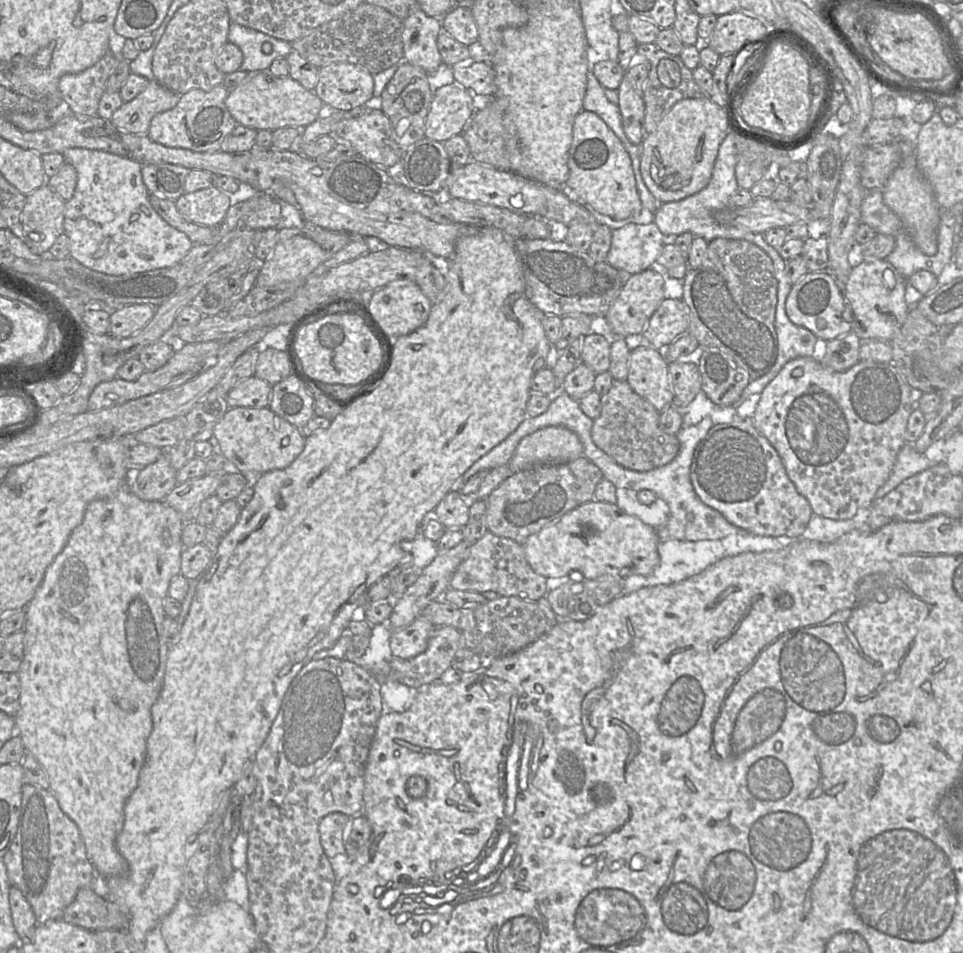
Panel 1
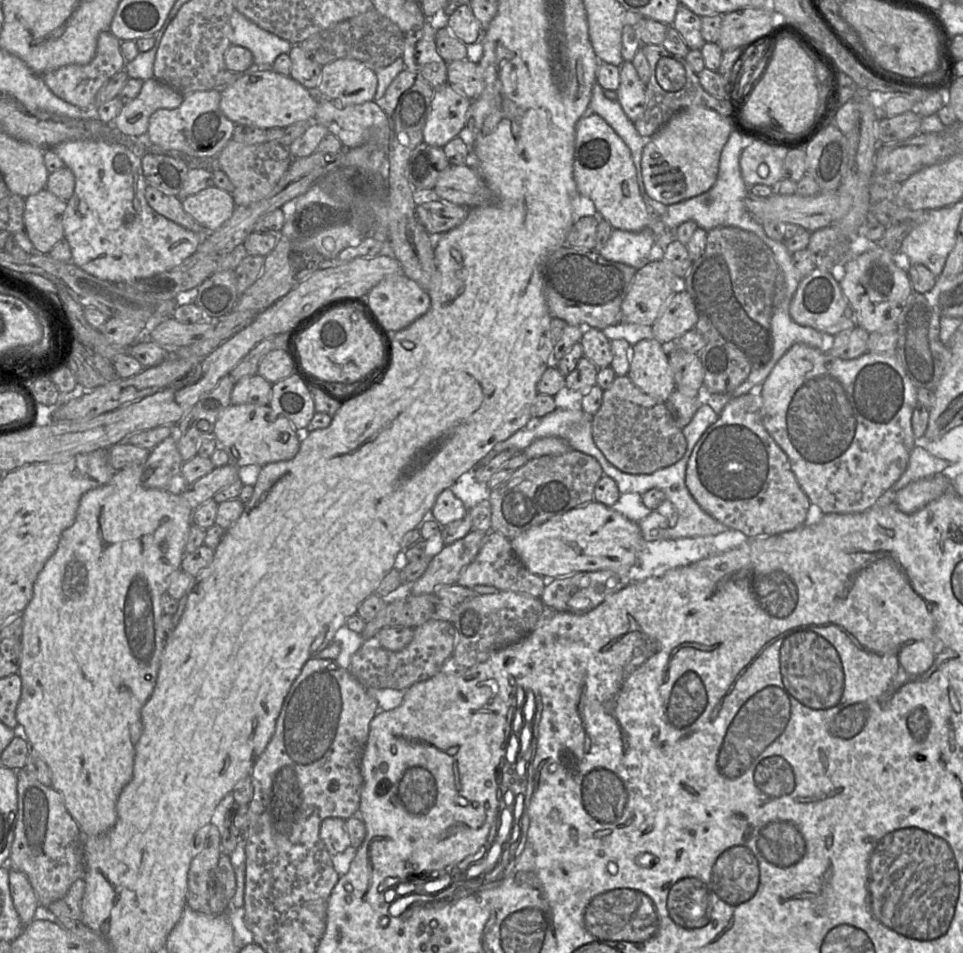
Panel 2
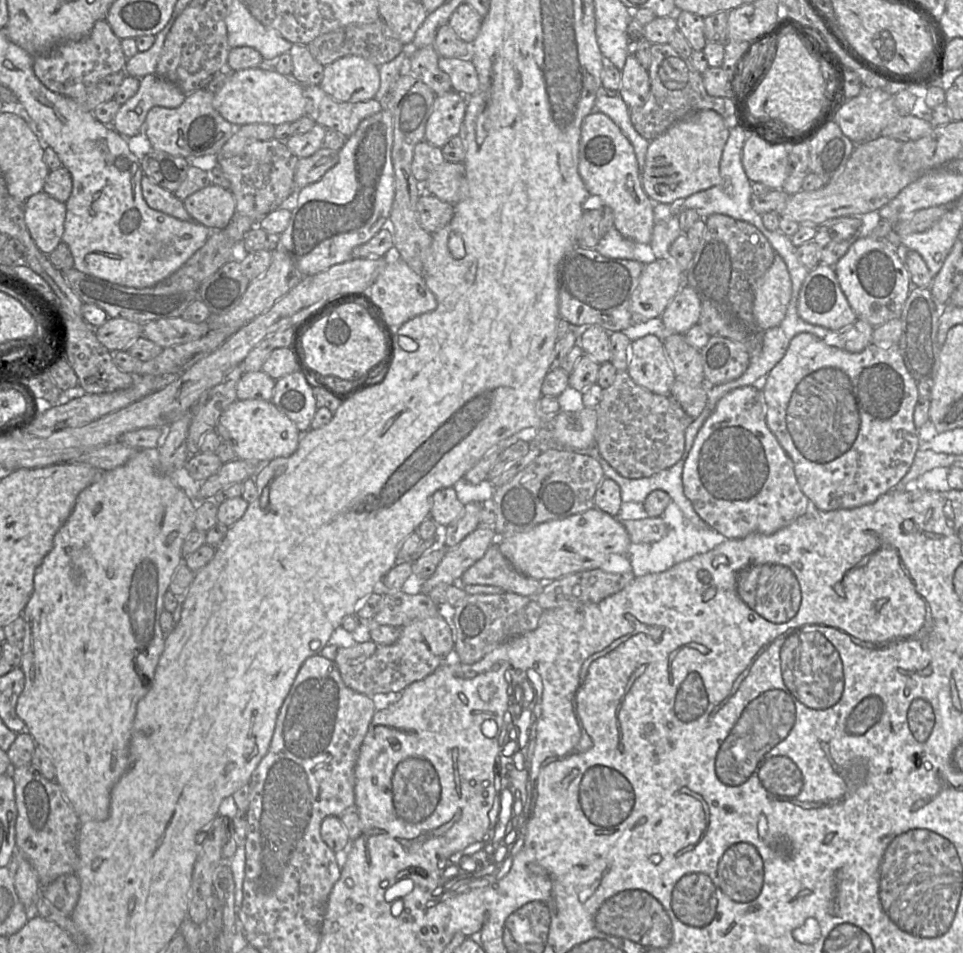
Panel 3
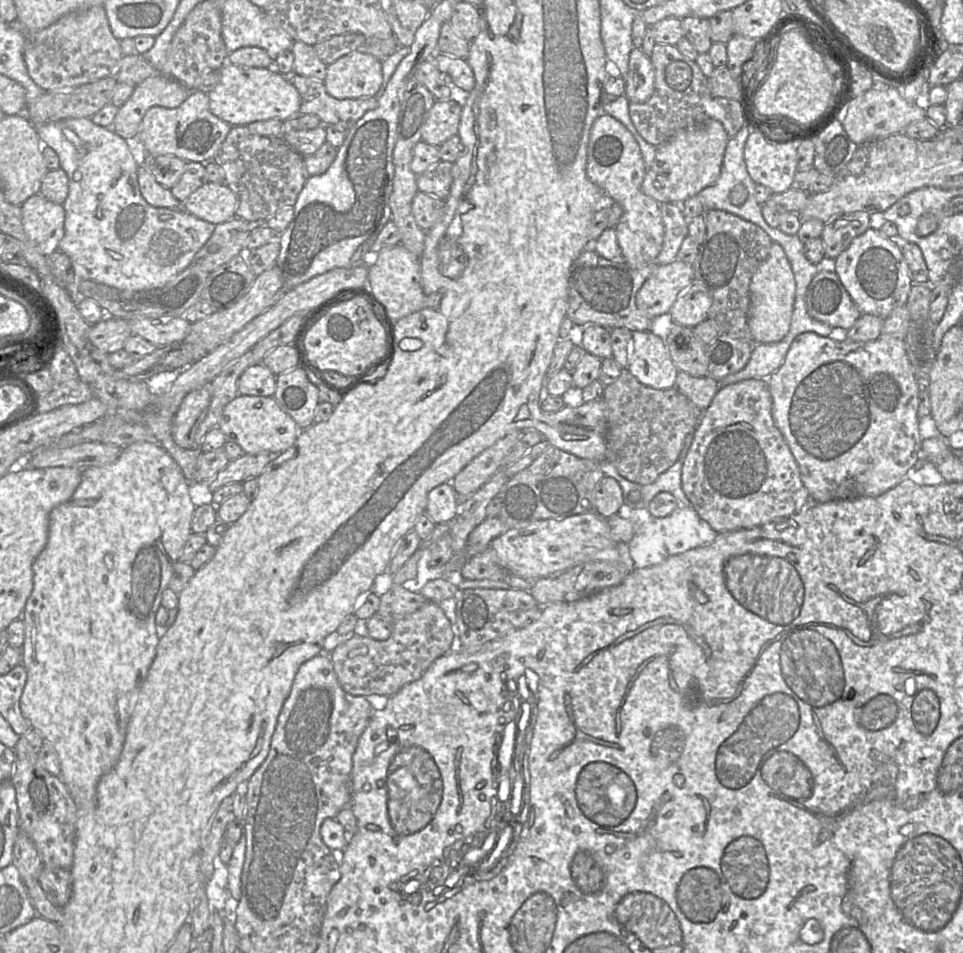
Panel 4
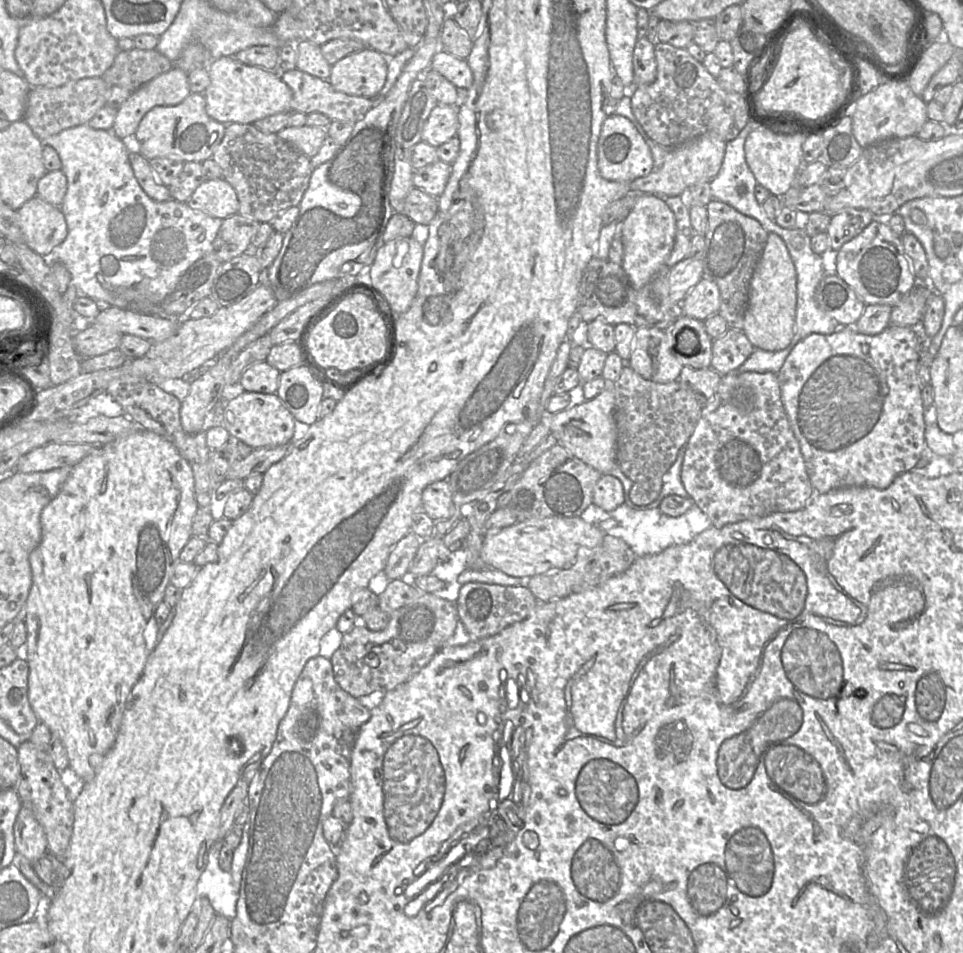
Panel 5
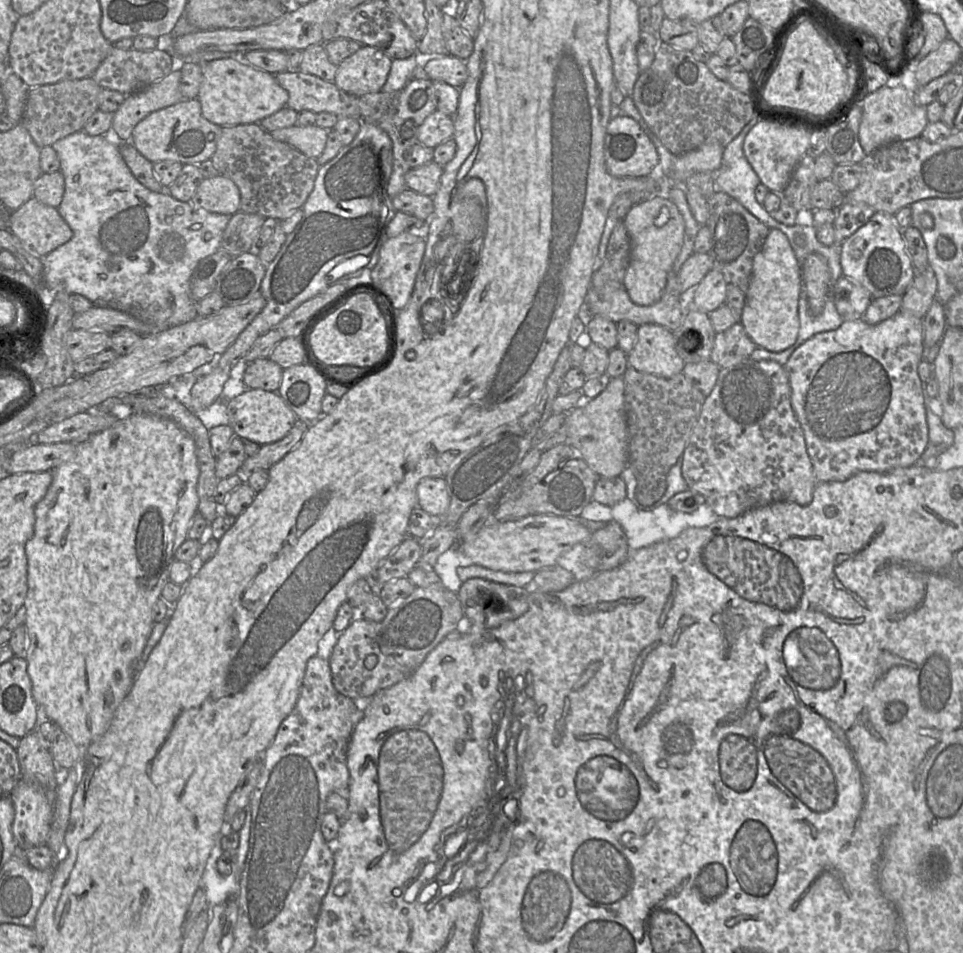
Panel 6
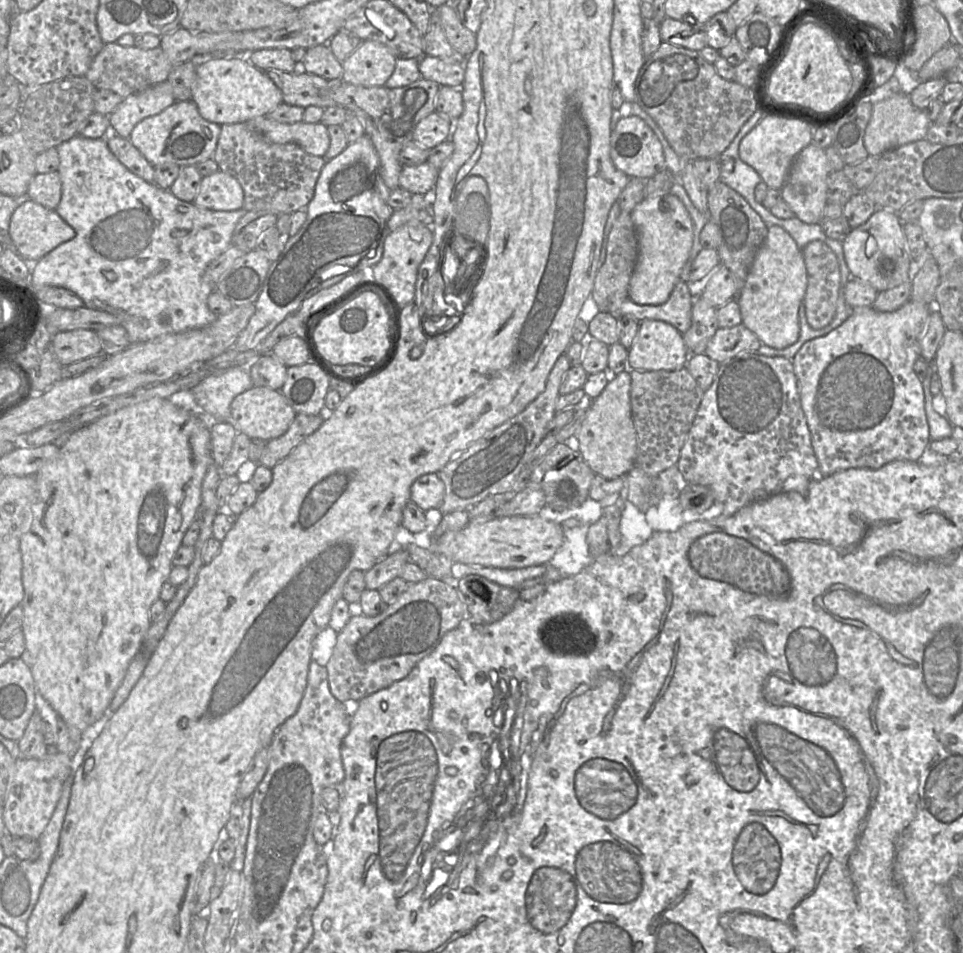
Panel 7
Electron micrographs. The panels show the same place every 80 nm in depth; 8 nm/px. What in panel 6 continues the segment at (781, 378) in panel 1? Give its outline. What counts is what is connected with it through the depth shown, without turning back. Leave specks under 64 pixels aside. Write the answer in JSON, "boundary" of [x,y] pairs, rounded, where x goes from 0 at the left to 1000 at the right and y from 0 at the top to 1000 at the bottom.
{"boundary":[[[936,326],[910,341],[903,341],[895,334],[876,337],[868,346],[845,352],[822,370],[814,383],[821,405],[821,424],[835,453],[838,474],[849,507],[876,505],[894,494],[921,495],[955,486],[955,480],[966,465],[960,422],[960,406],[963,402],[958,402],[953,392],[953,383],[958,376],[958,335]]]}

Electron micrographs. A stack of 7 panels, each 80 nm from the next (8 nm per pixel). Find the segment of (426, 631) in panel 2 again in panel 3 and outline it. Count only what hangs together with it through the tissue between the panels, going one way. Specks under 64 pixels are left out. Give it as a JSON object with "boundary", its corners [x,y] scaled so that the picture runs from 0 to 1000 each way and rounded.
{"boundary":[[[456,644],[431,651],[417,658],[416,666],[409,676],[397,677],[385,672],[352,680],[348,696],[359,720],[387,730],[393,727],[417,726],[429,716],[451,705],[470,685],[470,662],[465,652]]]}

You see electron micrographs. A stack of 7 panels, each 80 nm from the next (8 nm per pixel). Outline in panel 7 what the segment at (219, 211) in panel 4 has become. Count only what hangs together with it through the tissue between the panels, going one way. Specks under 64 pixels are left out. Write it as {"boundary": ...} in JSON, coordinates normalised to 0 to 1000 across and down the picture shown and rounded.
{"boundary":[[[229,178],[210,187],[202,215],[222,221],[252,218],[253,199],[248,190]]]}

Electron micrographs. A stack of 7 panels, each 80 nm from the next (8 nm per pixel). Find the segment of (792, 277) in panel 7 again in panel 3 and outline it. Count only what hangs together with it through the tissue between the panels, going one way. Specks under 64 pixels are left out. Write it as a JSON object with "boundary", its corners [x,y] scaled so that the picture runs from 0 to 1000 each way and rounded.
{"boundary":[[[805,265],[804,274],[786,295],[782,331],[793,346],[808,342],[815,334],[822,308],[822,297],[816,276]]]}

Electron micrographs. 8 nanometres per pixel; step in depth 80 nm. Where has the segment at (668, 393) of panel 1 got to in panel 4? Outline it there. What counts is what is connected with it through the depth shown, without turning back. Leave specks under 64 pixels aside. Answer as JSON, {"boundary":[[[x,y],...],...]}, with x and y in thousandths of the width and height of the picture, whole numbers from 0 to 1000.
{"boundary":[[[675,347],[656,349],[654,381],[650,386],[670,405],[679,408],[701,406],[705,388],[691,358]]]}

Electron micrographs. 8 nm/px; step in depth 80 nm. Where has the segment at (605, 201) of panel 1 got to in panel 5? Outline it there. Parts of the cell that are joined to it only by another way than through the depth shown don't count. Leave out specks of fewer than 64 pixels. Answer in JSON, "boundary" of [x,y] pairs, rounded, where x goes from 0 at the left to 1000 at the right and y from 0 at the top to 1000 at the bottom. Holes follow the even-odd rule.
{"boundary":[[[632,121],[626,129],[620,152],[621,177],[633,190],[655,191],[679,177],[676,157],[657,129],[649,122]],[[667,204],[652,227],[644,232],[643,248],[648,258],[646,280],[659,303],[666,303],[675,297],[680,289],[692,281],[702,249],[702,230],[700,224],[687,206]]]}

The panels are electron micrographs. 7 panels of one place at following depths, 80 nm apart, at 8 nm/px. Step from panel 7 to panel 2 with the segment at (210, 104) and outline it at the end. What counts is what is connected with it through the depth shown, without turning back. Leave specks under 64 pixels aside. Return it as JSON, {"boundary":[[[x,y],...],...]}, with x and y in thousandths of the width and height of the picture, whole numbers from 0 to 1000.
{"boundary":[[[262,68],[238,91],[229,95],[228,115],[244,130],[272,135],[296,134],[312,127],[324,128],[329,115],[325,95],[304,82],[286,76],[279,68]]]}

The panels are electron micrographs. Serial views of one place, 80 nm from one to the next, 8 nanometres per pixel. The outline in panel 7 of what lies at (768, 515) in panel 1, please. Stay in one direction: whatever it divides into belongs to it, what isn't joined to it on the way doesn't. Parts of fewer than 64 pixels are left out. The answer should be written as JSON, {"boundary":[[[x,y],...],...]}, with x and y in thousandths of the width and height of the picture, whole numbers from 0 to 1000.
{"boundary":[[[782,369],[767,370],[748,381],[739,404],[731,412],[703,490],[713,507],[731,509],[739,515],[742,526],[751,529],[753,541],[810,517],[837,519],[842,506],[849,501],[849,483],[822,379]]]}

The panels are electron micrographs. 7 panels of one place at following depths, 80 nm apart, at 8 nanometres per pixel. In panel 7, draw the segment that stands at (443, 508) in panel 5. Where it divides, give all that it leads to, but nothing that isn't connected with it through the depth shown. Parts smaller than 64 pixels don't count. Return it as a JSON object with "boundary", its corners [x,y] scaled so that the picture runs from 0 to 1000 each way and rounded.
{"boundary":[[[455,496],[434,501],[427,510],[427,524],[438,536],[456,533],[460,526],[462,510]]]}

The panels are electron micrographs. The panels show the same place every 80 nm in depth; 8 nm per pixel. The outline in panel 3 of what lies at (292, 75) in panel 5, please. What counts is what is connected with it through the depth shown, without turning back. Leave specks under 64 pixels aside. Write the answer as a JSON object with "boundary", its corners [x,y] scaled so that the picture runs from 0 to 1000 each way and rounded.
{"boundary":[[[331,89],[315,90],[319,103],[318,121],[339,135],[346,135],[363,144],[374,128],[398,114],[397,106],[389,103],[379,107],[351,107],[339,99]]]}

